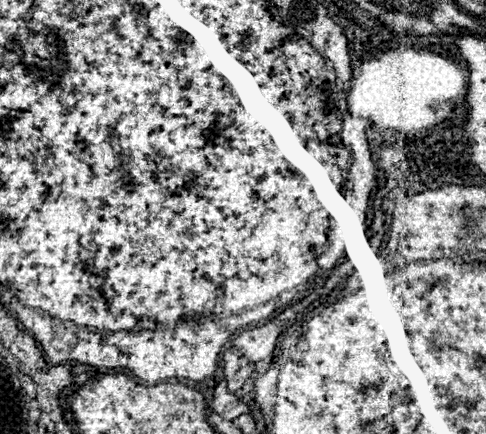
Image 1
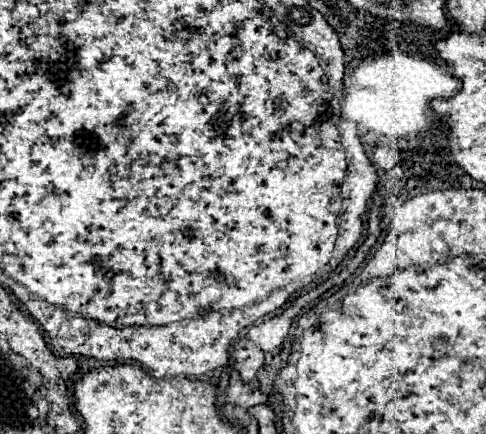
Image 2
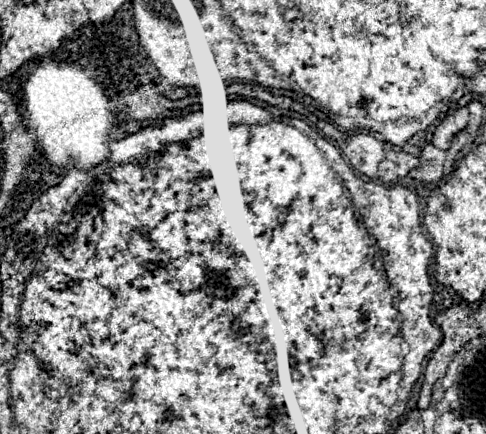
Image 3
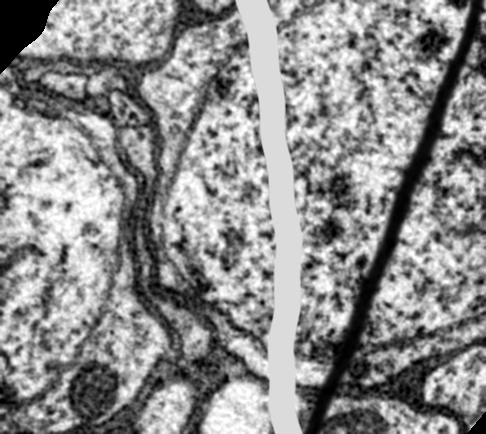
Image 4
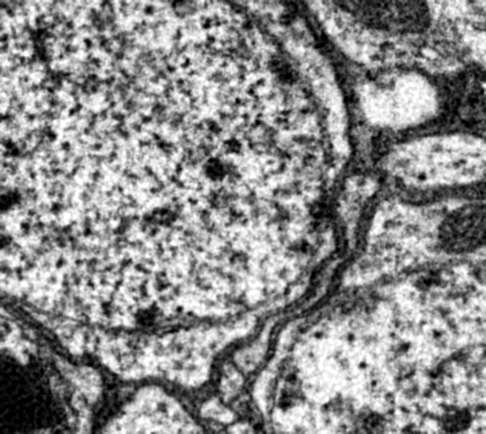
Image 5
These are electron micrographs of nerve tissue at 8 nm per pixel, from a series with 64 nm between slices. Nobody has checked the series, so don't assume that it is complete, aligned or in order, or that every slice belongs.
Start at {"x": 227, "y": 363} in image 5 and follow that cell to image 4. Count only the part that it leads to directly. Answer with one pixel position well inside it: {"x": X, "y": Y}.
{"x": 125, "y": 113}

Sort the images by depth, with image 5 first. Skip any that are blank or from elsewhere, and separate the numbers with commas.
5, 4, 3, 1, 2

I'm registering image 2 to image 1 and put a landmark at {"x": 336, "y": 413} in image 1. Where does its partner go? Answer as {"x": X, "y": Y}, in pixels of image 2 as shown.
{"x": 347, "y": 406}

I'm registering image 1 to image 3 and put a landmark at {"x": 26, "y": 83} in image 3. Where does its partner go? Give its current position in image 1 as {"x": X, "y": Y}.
{"x": 453, "y": 64}

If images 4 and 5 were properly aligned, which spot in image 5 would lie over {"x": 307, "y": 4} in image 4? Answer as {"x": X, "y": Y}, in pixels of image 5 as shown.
{"x": 49, "y": 318}

